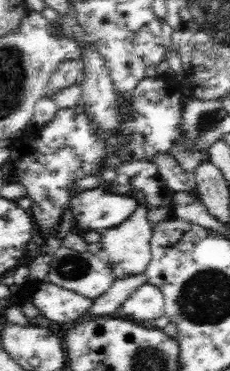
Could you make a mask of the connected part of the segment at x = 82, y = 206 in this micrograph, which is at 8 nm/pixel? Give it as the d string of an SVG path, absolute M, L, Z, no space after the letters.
M89 189L75 193L69 207L79 223L77 231L85 233L113 229L125 223L139 205L129 197L121 197L117 189Z

